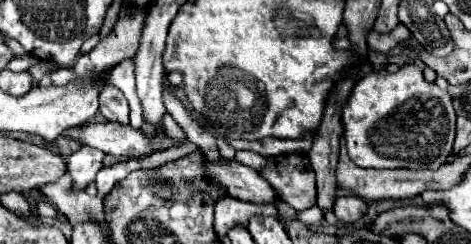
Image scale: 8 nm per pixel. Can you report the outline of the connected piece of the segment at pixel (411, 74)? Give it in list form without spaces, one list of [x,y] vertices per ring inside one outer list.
[[[415,65],[395,73],[373,71],[363,75],[341,111],[347,153],[359,167],[373,169],[435,169],[453,151],[455,109],[447,91],[423,79]]]

